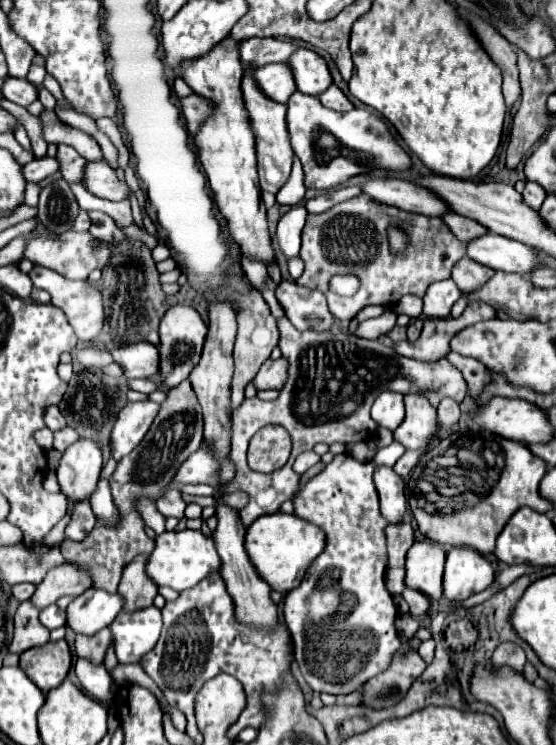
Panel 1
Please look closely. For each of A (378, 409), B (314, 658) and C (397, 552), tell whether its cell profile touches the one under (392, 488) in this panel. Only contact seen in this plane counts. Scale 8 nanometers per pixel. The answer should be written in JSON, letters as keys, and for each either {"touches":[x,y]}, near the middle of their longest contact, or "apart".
{"A":"apart","B":{"touches":[377,493]},"C":{"touches":[397,524]}}

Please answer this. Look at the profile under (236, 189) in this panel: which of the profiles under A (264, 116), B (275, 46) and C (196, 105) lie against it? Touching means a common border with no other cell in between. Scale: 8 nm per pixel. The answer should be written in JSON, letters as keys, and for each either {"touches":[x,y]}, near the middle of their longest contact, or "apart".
{"A":{"touches":[252,131]},"B":{"touches":[239,58]},"C":{"touches":[206,116]}}

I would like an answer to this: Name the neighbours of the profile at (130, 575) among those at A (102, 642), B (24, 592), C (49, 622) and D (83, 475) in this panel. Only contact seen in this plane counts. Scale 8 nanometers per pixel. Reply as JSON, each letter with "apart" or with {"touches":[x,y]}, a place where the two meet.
{"A":"apart","B":"apart","C":"apart","D":"apart"}

